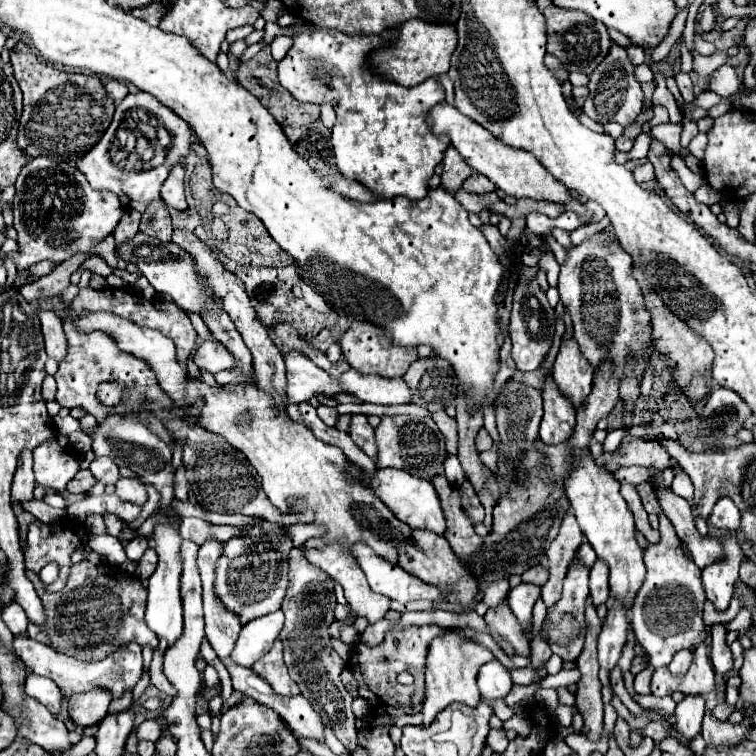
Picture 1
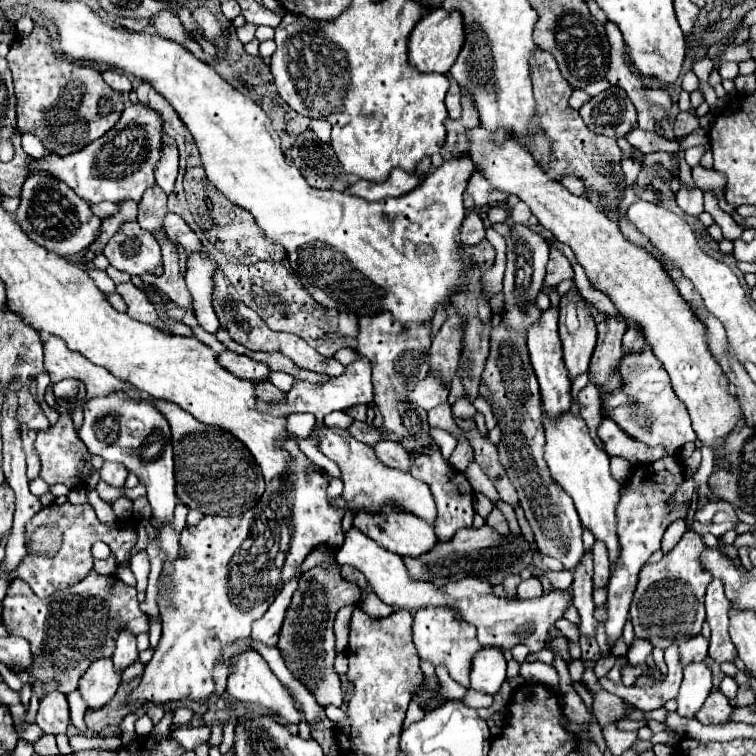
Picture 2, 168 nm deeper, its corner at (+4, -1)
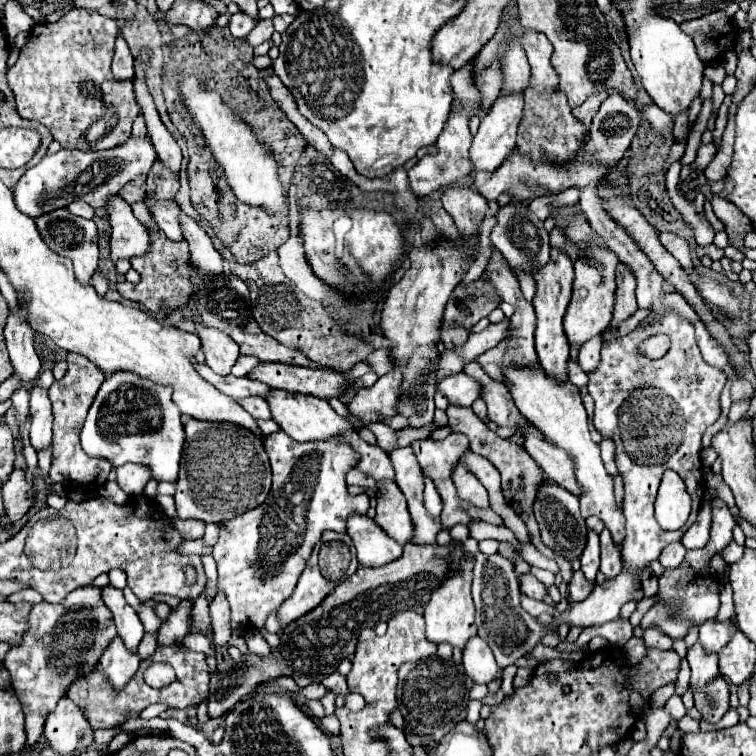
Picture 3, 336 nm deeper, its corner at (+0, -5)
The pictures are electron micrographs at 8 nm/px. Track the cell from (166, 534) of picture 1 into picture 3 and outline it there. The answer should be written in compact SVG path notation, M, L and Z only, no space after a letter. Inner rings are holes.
M115 372L101 384L85 426L81 430L81 446L89 456L105 458L119 468L123 464L147 464L157 482L177 480L185 430L179 408L171 400L171 388L151 384L131 372Z

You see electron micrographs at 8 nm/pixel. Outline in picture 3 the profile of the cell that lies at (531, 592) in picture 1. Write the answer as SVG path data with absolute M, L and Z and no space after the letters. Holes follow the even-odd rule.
M523 574L519 580L521 580L521 592L525 596L535 598L535 600L543 600L543 596L547 594L545 586L533 574Z

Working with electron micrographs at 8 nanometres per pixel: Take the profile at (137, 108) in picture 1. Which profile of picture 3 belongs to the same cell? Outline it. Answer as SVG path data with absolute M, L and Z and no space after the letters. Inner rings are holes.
M129 138L123 146L115 146L111 150L61 150L57 154L47 154L37 166L25 170L25 176L13 188L15 206L19 212L37 218L55 208L65 208L71 200L85 200L93 208L101 208L107 204L109 194L117 194L127 182L131 182L139 174L147 174L157 154L151 140L145 138Z

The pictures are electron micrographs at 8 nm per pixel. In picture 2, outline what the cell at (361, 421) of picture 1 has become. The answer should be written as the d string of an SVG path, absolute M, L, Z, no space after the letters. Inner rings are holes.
M379 440L377 444L373 444L373 452L375 456L391 466L391 468L401 468L401 470L409 470L409 464L411 464L411 456L399 448L397 442L391 442L391 440Z

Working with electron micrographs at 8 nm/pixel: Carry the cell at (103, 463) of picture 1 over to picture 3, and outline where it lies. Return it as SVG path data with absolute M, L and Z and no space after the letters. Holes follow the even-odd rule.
M125 464L117 468L117 482L127 496L141 496L143 488L151 480L151 472L141 464Z

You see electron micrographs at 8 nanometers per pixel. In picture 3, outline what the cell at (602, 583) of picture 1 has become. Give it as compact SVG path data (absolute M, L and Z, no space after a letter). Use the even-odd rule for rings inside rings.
M607 528L599 536L601 536L601 572L607 578L615 578L623 570L623 558L619 556L619 546L613 544Z

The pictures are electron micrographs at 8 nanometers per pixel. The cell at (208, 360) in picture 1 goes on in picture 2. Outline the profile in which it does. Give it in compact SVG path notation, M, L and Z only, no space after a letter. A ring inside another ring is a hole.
M229 350L217 354L217 364L227 368L237 378L245 378L245 380L251 380L251 382L265 380L267 374L269 374L269 368L265 364L255 362L255 360L247 358L247 356L241 356L241 354L229 352Z

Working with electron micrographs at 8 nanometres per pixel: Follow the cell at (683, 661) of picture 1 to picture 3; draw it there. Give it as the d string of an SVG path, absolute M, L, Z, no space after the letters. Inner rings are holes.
M707 620L699 628L699 642L707 652L719 652L729 640L731 632L735 632L735 626L731 620L717 622L717 620Z

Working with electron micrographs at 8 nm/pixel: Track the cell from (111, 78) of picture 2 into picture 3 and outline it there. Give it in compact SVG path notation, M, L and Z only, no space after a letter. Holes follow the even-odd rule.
M117 36L115 42L115 56L113 56L113 74L121 80L133 80L133 56L131 50L127 46L127 42L123 40L123 36Z

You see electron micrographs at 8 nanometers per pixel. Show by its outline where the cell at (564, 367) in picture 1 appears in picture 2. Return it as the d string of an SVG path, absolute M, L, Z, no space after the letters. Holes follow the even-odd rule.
M577 288L569 292L569 298L561 298L559 306L559 336L563 344L563 362L569 372L569 378L575 380L581 372L589 370L589 360L597 342L597 328L591 318L591 314L585 310L585 304L577 296ZM573 302L579 316L579 330L575 334L569 334L565 328L565 308Z

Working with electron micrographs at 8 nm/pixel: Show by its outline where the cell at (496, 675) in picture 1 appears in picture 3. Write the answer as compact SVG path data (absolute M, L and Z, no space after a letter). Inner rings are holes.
M473 636L465 644L465 648L463 648L463 666L465 666L465 672L477 684L489 684L499 672L499 666L495 662L495 656L493 656L491 648L479 636Z

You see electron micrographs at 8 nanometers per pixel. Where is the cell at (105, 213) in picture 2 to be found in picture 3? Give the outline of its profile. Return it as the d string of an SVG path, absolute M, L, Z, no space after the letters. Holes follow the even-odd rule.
M77 200L77 202L71 202L69 206L67 206L67 210L71 212L71 214L77 214L77 216L81 216L81 218L93 218L93 208L89 206L89 204L85 204L83 200Z

